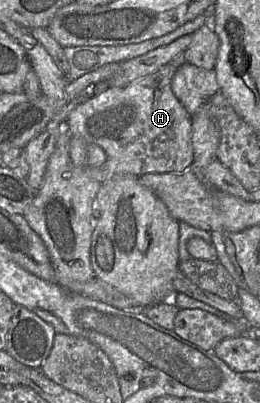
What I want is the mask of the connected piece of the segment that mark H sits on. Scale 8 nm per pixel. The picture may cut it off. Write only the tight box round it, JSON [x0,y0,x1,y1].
[64,23,219,183]

